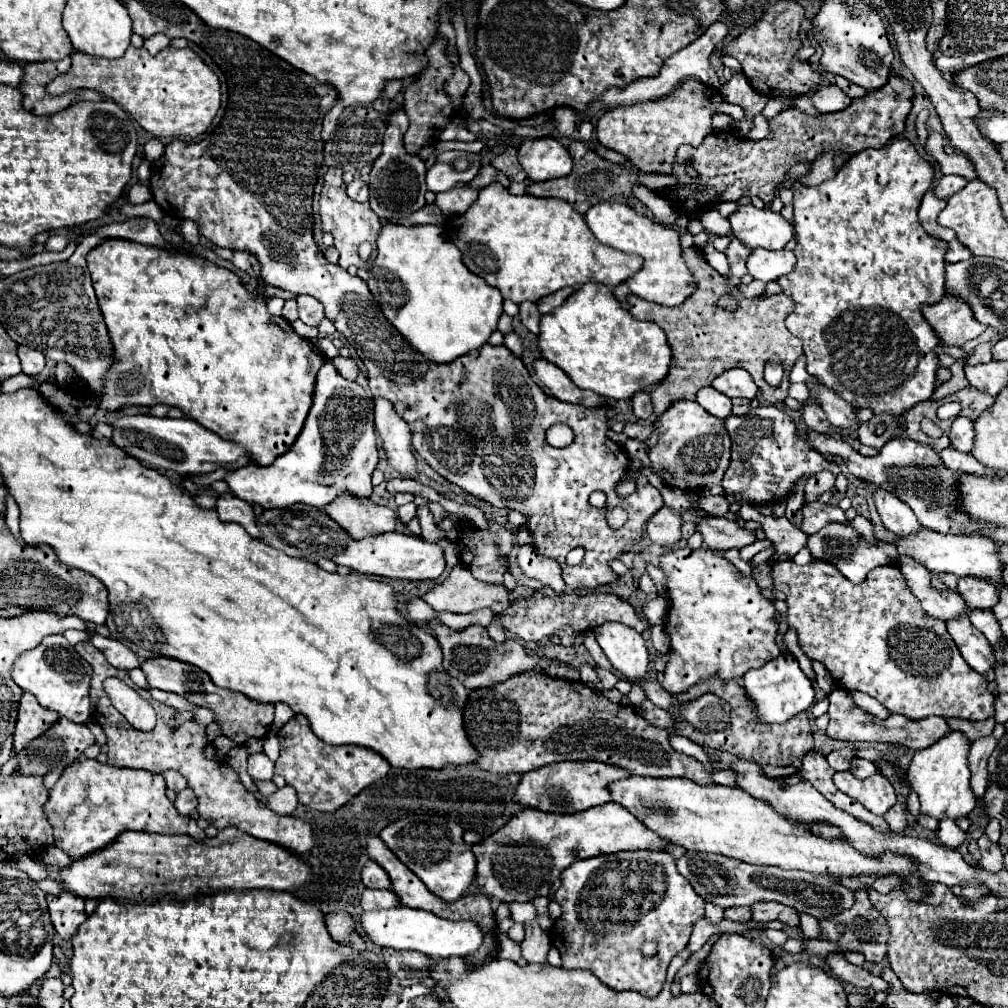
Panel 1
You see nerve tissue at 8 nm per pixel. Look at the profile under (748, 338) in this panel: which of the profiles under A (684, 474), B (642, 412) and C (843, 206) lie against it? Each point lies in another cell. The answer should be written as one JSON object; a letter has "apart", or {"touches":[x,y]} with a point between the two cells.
{"A":{"touches":[673,403]},"B":{"touches":[650,402]},"C":{"touches":[787,326]}}

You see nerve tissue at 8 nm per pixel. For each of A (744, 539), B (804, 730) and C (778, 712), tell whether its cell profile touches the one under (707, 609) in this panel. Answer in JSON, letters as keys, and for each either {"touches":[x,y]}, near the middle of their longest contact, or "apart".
{"A":{"touches":[711,548]},"B":{"touches":[706,679]},"C":{"touches":[758,667]}}

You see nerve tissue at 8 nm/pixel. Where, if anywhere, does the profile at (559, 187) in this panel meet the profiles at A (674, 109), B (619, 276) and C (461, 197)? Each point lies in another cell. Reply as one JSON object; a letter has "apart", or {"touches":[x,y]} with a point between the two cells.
{"A":{"touches":[634,164]},"B":{"touches":[557,197]},"C":"apart"}

